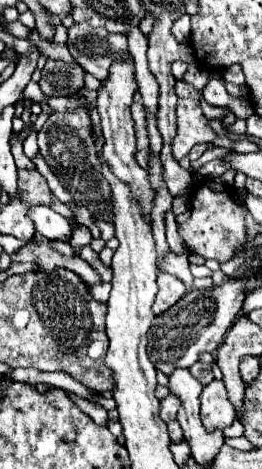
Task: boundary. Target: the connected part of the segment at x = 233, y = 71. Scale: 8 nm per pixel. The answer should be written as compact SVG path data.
M234 64L229 68L226 68L224 72L224 79L225 81L234 83L236 85L245 84L245 77L243 71L238 64Z

